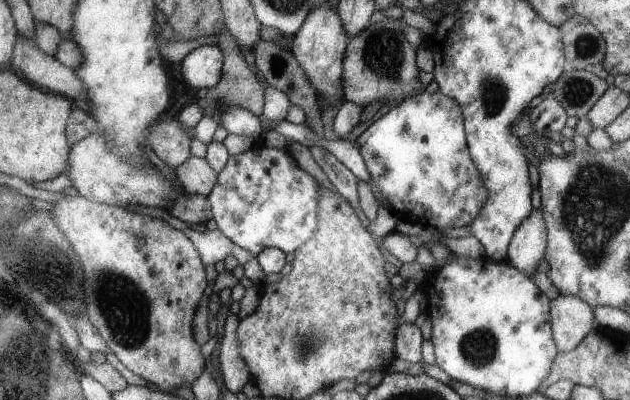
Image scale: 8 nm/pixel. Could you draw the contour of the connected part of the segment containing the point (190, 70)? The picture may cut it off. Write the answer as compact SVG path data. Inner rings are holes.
M217 44L201 45L190 51L182 61L184 81L191 87L215 87L222 78L224 57Z

